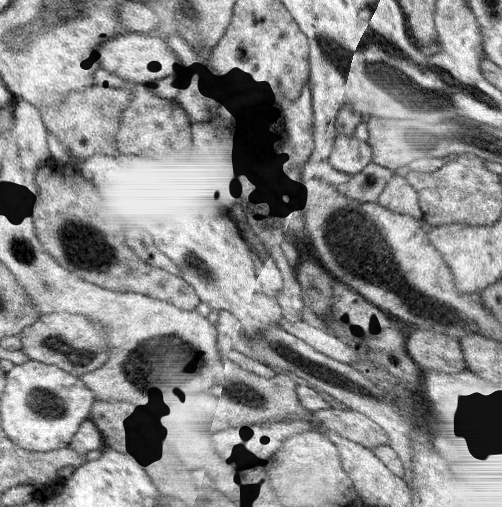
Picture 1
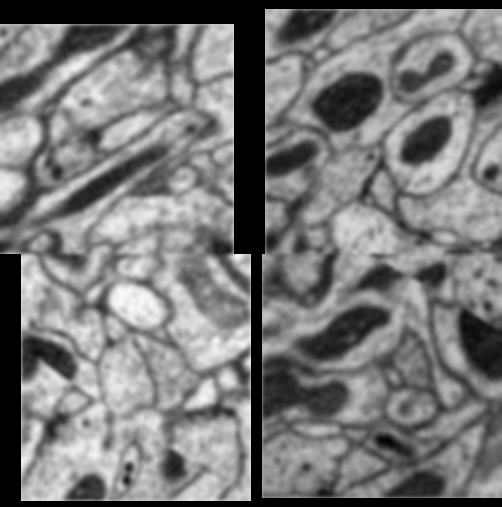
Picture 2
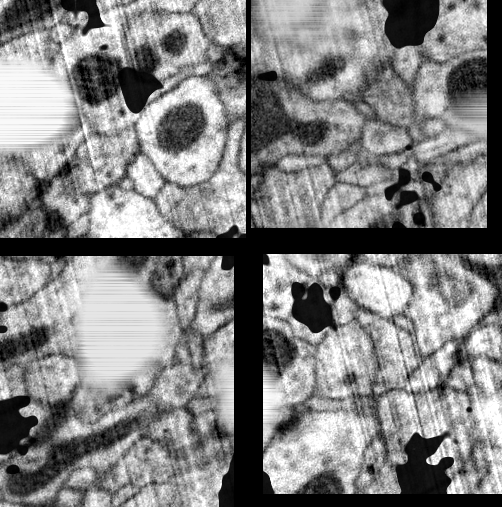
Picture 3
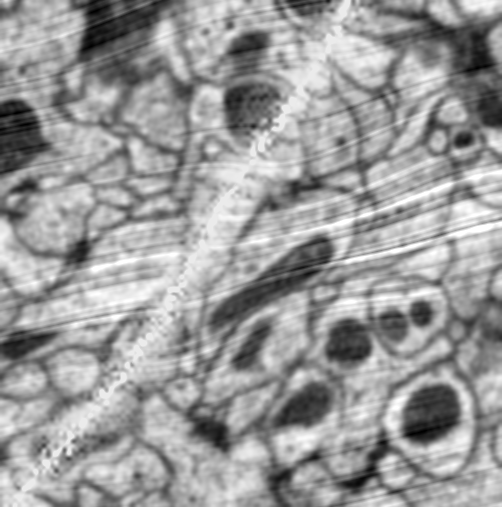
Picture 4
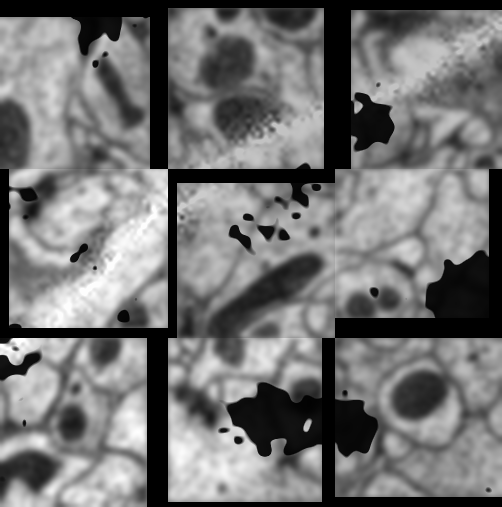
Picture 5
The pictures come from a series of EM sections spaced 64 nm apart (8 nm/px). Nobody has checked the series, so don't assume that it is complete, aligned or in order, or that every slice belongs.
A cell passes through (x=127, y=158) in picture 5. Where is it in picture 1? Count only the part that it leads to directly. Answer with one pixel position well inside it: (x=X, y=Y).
(x=352, y=156)

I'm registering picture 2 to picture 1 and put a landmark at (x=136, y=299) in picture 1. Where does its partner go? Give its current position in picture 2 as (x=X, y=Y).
(x=384, y=32)

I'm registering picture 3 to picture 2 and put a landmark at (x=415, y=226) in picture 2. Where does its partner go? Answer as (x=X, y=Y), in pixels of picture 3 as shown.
(x=178, y=218)

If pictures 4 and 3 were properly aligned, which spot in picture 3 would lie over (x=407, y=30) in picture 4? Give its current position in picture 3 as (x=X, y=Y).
(x=431, y=265)

